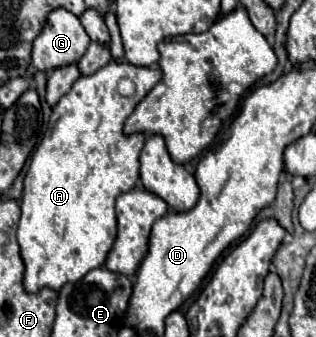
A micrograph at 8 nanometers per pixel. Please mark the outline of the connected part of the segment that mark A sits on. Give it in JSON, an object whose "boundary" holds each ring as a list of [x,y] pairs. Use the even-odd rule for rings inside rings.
{"boundary":[[[110,61],[106,67],[90,77],[80,77],[72,89],[52,109],[48,131],[42,137],[30,167],[24,177],[24,193],[20,203],[20,223],[16,239],[20,245],[20,257],[24,261],[24,289],[36,293],[44,287],[58,291],[68,281],[78,281],[84,273],[102,267],[108,249],[116,239],[116,197],[128,193],[138,183],[138,157],[144,147],[144,135],[124,135],[122,127],[126,117],[134,111],[136,103],[162,79],[160,69],[136,67],[130,63]]]}

